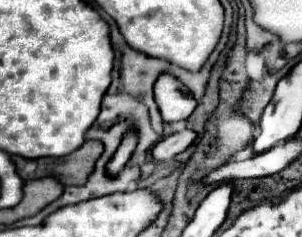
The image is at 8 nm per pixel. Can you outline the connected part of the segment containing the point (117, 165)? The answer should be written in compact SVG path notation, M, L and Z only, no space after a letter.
M129 131L129 135L125 135L125 139L121 141L121 147L113 155L113 159L109 161L107 169L109 169L111 175L117 175L117 171L129 161L129 157L133 153L133 147L135 147L135 135L133 135L133 131Z

